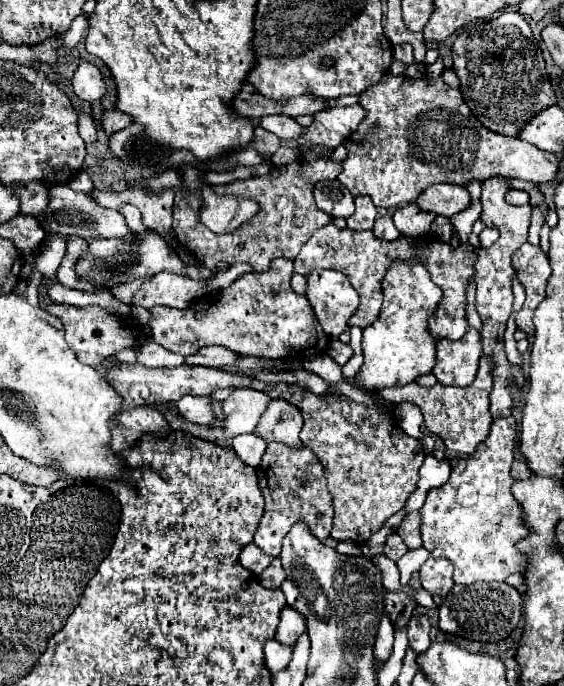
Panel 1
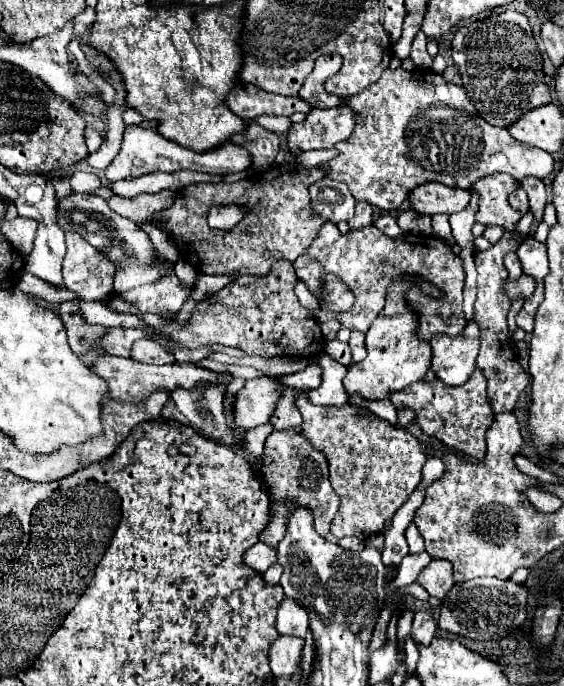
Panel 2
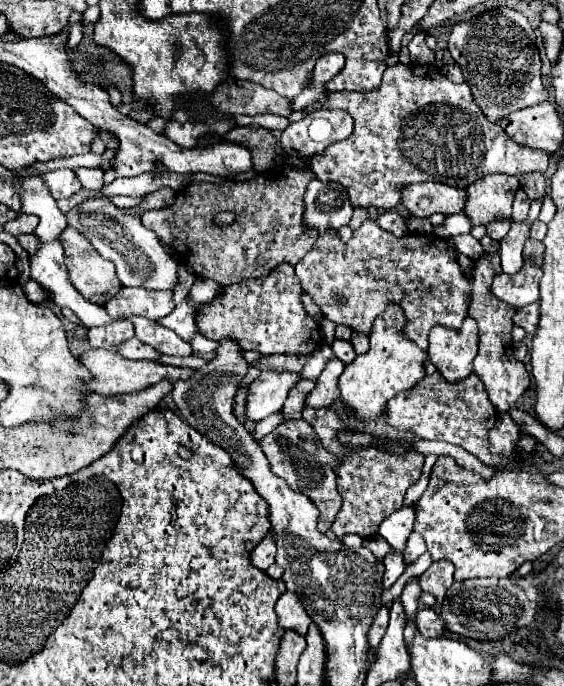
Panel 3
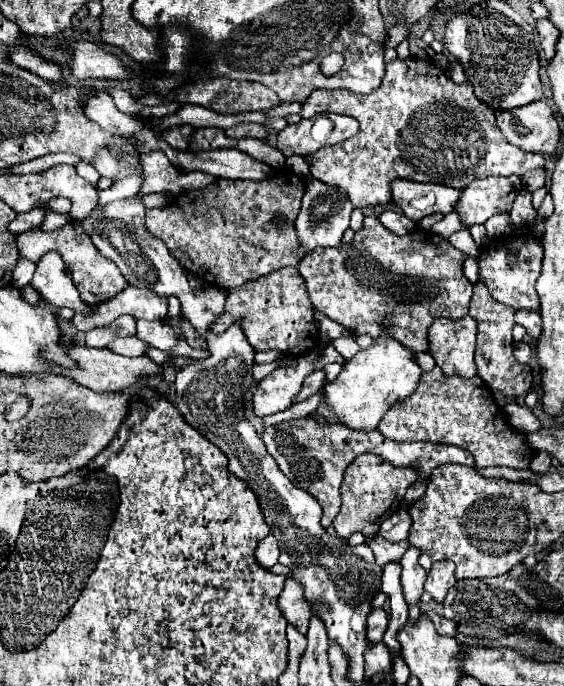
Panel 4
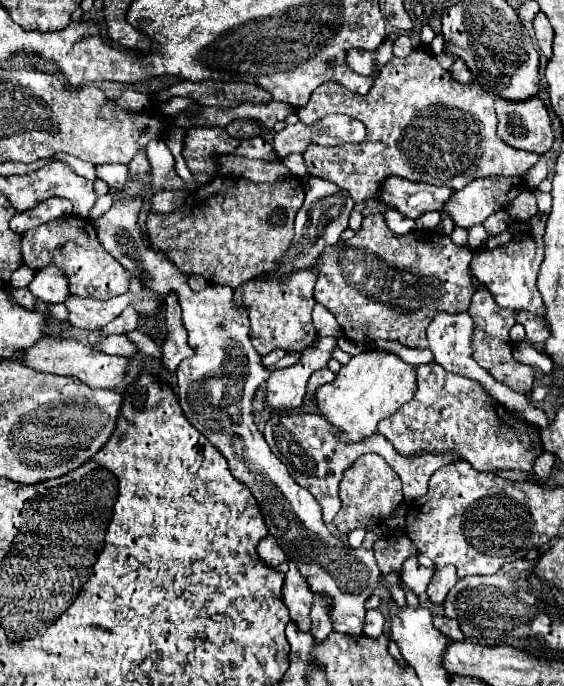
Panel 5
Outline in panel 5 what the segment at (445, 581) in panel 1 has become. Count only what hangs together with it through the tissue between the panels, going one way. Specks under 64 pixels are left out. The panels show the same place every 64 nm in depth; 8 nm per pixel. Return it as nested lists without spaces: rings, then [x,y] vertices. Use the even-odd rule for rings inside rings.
[[[436,566],[436,572],[434,572],[434,576],[432,576],[430,584],[428,584],[428,590],[426,590],[430,602],[442,604],[444,598],[446,598],[446,594],[448,594],[448,590],[450,590],[456,582],[458,582],[456,568],[452,568],[452,566],[444,566],[444,568]]]

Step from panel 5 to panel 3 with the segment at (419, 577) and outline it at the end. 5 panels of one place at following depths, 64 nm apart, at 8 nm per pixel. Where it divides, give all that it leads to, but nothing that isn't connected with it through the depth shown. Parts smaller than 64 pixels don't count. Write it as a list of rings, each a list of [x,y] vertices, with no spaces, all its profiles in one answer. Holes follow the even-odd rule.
[[[412,532],[410,538],[408,538],[408,542],[406,542],[406,548],[404,548],[404,564],[412,564],[424,552],[426,552],[424,540],[416,532]],[[414,576],[412,580],[408,580],[408,582],[406,582],[404,592],[402,592],[402,604],[404,604],[404,610],[406,610],[406,618],[408,618],[408,620],[412,620],[412,616],[414,616],[414,614],[416,614],[416,610],[418,610],[420,594],[422,594],[420,578],[418,578],[418,576]]]

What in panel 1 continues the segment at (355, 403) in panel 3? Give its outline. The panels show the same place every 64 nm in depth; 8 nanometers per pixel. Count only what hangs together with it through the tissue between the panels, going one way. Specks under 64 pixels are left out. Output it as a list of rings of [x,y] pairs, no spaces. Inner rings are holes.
[[[392,262],[382,282],[384,304],[378,320],[364,330],[364,364],[356,372],[352,386],[374,394],[390,386],[406,386],[434,368],[436,342],[428,334],[428,316],[442,298],[442,290],[430,280],[426,268],[418,262]]]

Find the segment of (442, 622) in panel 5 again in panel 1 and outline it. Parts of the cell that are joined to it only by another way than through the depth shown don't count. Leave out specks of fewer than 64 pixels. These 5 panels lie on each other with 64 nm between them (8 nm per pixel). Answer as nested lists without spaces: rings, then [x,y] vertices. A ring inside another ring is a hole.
[[[412,616],[408,624],[408,640],[414,652],[424,652],[430,646],[430,620],[426,616]]]

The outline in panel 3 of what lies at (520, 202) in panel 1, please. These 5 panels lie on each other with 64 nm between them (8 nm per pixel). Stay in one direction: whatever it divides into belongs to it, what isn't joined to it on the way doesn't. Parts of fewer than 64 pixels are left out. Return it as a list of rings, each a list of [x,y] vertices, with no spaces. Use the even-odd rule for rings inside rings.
[[[524,190],[516,192],[516,200],[514,200],[514,212],[512,212],[512,220],[520,222],[528,218],[528,210],[530,210],[530,198],[526,196]]]

